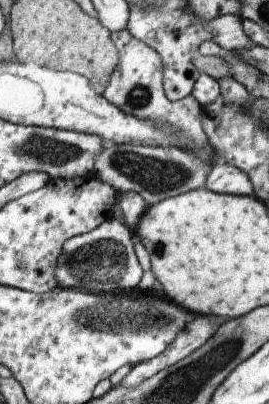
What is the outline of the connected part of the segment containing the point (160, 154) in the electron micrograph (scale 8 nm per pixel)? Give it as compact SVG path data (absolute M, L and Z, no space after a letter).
M126 143L104 149L96 157L93 174L110 183L117 191L138 192L149 207L165 198L204 188L212 169L212 165L198 155L176 146L151 147Z

